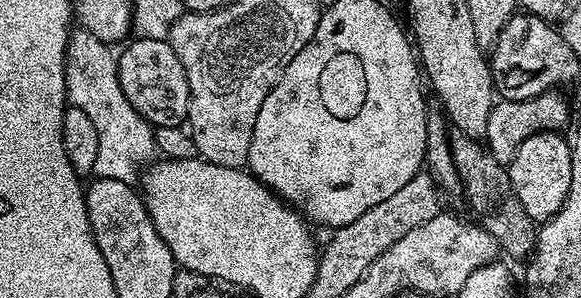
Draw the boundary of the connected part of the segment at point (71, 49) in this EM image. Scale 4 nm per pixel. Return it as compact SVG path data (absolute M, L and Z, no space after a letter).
M79 29L70 36L65 52L65 94L69 105L86 112L98 132L99 153L92 174L96 178L132 182L152 160L156 143L154 128L127 102L119 87L117 56L108 42Z

